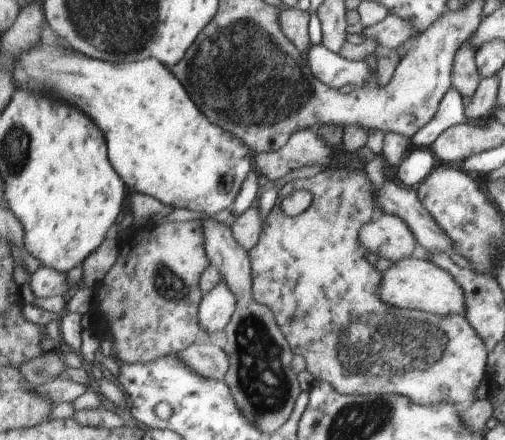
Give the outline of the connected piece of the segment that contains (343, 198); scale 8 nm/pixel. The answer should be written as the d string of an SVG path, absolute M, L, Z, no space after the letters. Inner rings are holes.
M345 166L331 167L330 169L321 171L314 177L293 179L284 186L281 186L280 197L277 199L277 204L273 207L269 218L264 222L259 242L249 252L254 279L254 299L259 301L259 304L268 306L275 313L279 326L281 326L286 339L290 341L290 347L295 354L302 354L309 362L309 371L315 378L315 382L330 382L343 395L370 394L371 396L383 396L387 393L395 393L396 395L405 395L410 401L415 400L414 403L422 405L453 403L461 411L469 406L469 402L473 402L475 386L481 382L481 378L485 378L483 376L486 369L485 356L489 356L489 352L485 352L486 348L483 348L484 341L474 331L474 328L471 328L465 316L434 315L433 313L426 313L425 311L417 311L415 309L402 309L401 307L381 302L379 292L377 292L382 280L381 270L377 270L374 264L369 264L366 254L370 250L360 241L360 231L367 223L373 220L373 205L375 200L373 192L373 184L363 168L358 169L357 167ZM295 190L308 190L312 195L312 202L300 215L295 215L294 217L287 216L283 212L283 208L281 208L281 200L287 198Z

